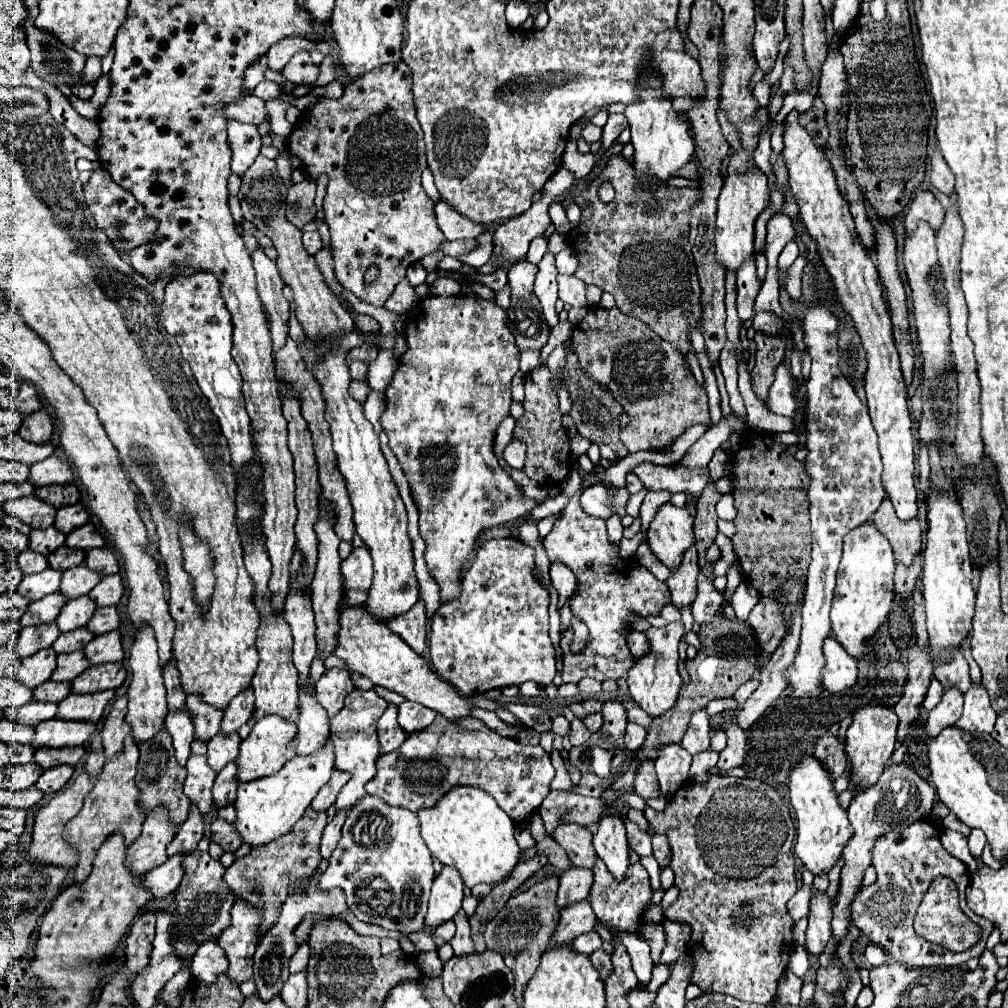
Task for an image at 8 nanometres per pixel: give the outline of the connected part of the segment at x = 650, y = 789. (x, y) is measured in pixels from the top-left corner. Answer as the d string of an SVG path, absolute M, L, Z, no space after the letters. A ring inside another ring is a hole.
M645 759L641 765L639 765L639 773L635 773L635 791L639 797L643 799L649 799L649 797L655 797L659 789L659 783L657 783L657 775L655 775L655 769L653 769L653 761L651 759Z

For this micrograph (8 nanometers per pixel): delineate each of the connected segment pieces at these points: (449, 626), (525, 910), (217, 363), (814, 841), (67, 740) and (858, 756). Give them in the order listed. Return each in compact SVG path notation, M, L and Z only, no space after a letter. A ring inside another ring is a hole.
M491 539L481 545L469 569L461 577L459 597L443 603L433 615L431 637L429 637L429 657L433 669L455 689L465 695L481 695L495 687L521 685L525 681L535 681L541 687L553 681L557 673L555 647L549 639L549 591L535 577L535 551L521 543L519 539Z
M551 877L551 885L547 883L543 893L539 891L539 895L537 895L531 891L523 891L523 893L511 897L505 903L505 907L487 923L487 929L485 929L487 947L499 951L503 955L507 967L515 975L515 997L519 1001L519 1005L521 1005L523 987L535 973L535 969L539 965L539 955L543 953L543 949L549 947L549 939L559 921L559 909L555 905L557 887L559 887L559 879Z
M193 273L193 275L179 275L173 281L167 283L165 287L165 301L163 301L163 325L169 335L175 337L175 341L181 347L183 359L191 365L191 371L203 391L203 395L209 399L209 405L213 413L219 419L221 431L227 437L229 449L231 449L231 465L235 469L235 475L255 457L253 451L253 435L249 433L251 419L247 417L247 409L243 405L243 393L241 393L241 377L239 369L231 357L231 345L233 345L233 325L231 325L231 315L219 295L219 281L211 273Z
M801 755L797 765L789 771L789 797L797 815L797 857L815 875L829 871L851 837L851 825L847 821L847 811L839 805L839 795L835 793L831 773L827 767L819 765L817 757Z
M49 719L35 727L35 737L31 745L39 749L39 745L63 747L63 745L83 745L95 731L95 723L89 721L63 721L63 719Z
M865 703L853 711L853 721L847 729L847 739L845 739L845 751L849 759L853 761L851 773L853 773L853 783L863 781L863 785L873 785L879 777L879 773L885 769L897 741L897 725L899 719L895 717L893 705L881 705L881 703Z

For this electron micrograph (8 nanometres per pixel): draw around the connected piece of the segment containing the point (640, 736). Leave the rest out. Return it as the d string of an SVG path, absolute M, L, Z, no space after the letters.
M629 723L627 725L627 731L625 731L625 747L629 751L635 751L643 745L645 741L645 735L647 735L647 729L641 727L641 725L635 725L635 723Z

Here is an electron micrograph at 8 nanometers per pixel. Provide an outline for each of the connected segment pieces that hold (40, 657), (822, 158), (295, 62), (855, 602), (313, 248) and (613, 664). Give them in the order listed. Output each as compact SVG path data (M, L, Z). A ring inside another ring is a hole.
M43 649L31 657L25 657L21 661L17 681L27 685L29 689L39 687L39 683L45 683L51 677L51 673L55 671L55 657L57 657L57 653L53 649Z
M793 109L783 121L783 161L787 161L789 185L799 201L799 213L807 225L809 235L817 243L819 257L833 279L837 301L851 317L859 337L861 347L867 353L867 371L865 371L865 393L869 415L873 427L879 435L879 451L883 457L883 487L887 497L893 501L895 513L899 519L911 519L917 515L917 491L913 485L913 459L915 443L911 431L911 417L907 409L907 389L899 365L899 353L893 341L891 317L883 297L883 285L879 281L877 265L873 263L869 251L859 241L855 233L855 221L843 201L837 185L835 171L825 151L815 145L813 137L799 123L801 111Z
M307 51L295 53L293 59L283 67L283 77L297 85L313 85L319 77L319 65L315 65Z
M873 521L861 523L843 539L843 557L837 571L837 585L831 607L831 631L835 639L847 649L849 655L859 657L865 649L865 641L875 635L881 623L887 621L893 601L893 549L887 545L887 537L875 529Z
M307 231L307 233L303 233L303 245L305 245L305 249L307 249L309 255L315 255L323 247L319 231Z
M571 469L571 473L563 479L561 483L561 491L567 497L567 505L561 511L561 517L553 523L551 533L543 539L543 545L547 549L549 561L559 559L561 563L565 563L575 575L577 575L577 589L571 597L571 611L573 615L579 615L587 627L589 627L589 643L581 653L573 653L571 651L571 641L574 631L571 627L562 635L560 647L563 649L563 681L565 683L577 683L583 677L593 677L597 681L605 681L605 679L617 679L617 677L627 677L627 669L633 665L633 655L629 653L629 647L625 643L625 635L629 633L629 611L647 617L647 615L657 615L661 611L661 607L669 601L669 589L663 581L657 581L651 571L647 571L645 567L641 567L639 563L635 563L633 559L621 559L619 557L619 549L613 547L607 539L607 527L605 521L599 517L593 517L589 513L585 513L581 509L581 495L583 495L583 485L581 485L581 475Z

